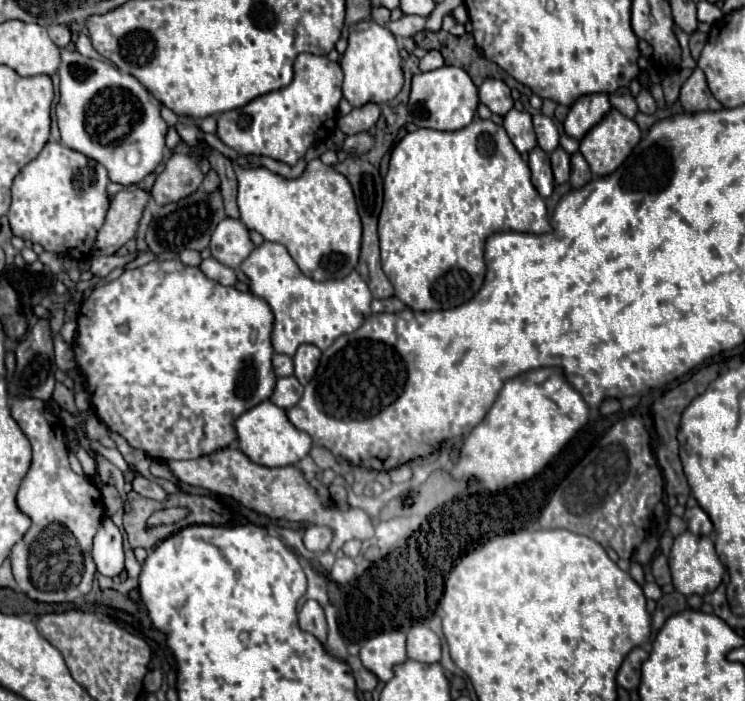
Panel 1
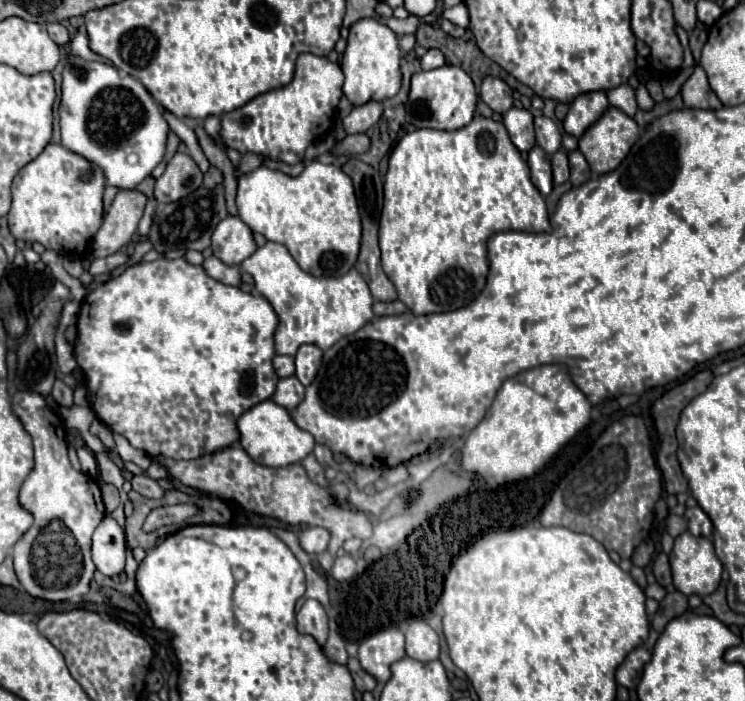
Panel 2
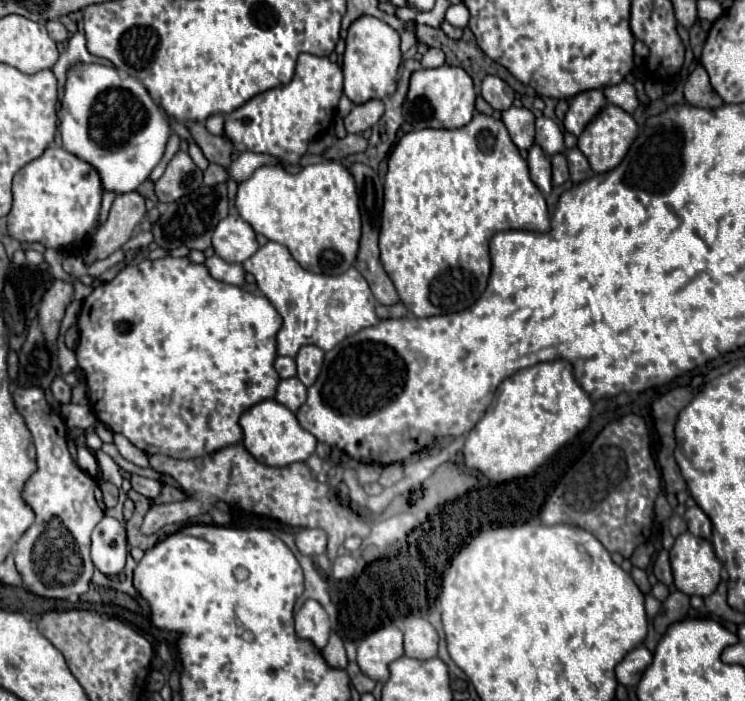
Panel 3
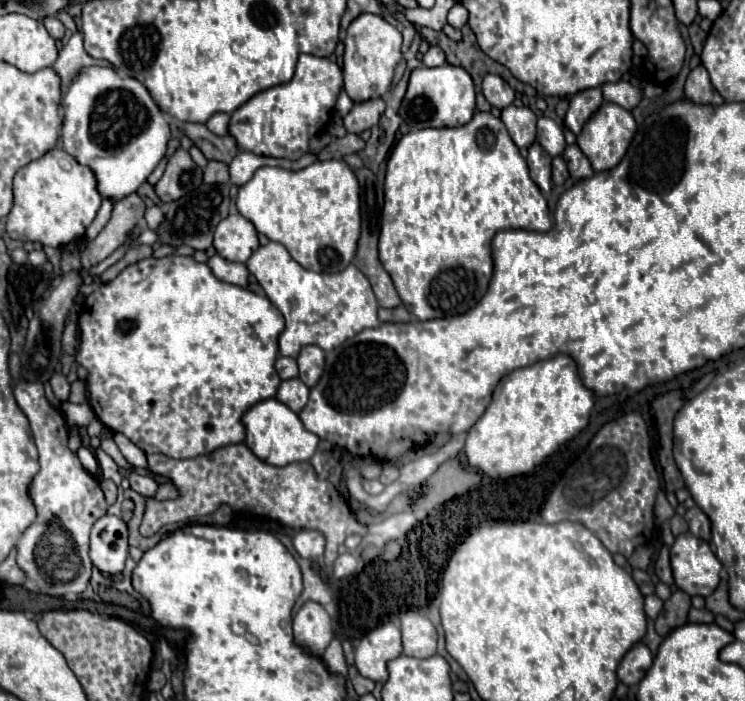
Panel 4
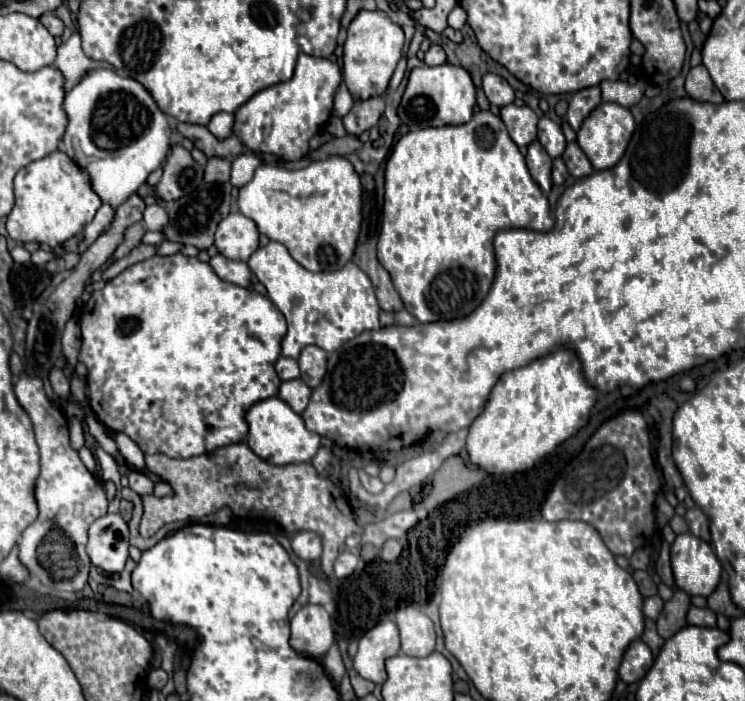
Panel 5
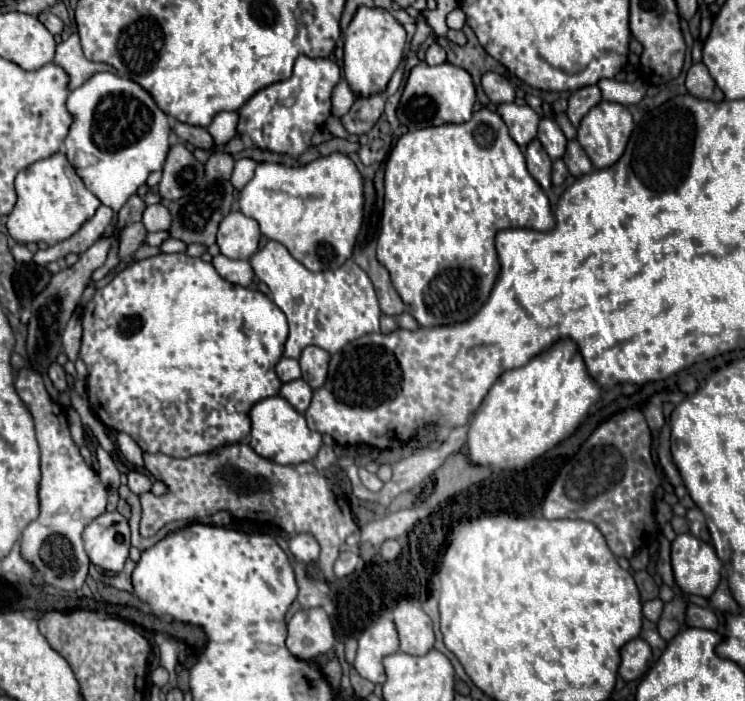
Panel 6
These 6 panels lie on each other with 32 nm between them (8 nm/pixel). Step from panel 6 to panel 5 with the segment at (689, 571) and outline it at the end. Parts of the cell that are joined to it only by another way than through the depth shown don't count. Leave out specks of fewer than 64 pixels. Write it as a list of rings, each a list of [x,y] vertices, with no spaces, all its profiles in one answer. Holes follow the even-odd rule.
[[[678,534],[671,545],[675,585],[690,596],[710,596],[720,582],[720,560],[712,546],[694,534]]]

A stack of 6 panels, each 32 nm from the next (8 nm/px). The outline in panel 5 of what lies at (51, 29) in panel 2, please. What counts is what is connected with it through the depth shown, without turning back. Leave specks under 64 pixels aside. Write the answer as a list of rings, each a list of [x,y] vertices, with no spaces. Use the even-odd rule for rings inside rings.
[[[44,14],[44,16],[40,16],[40,22],[46,26],[46,30],[52,34],[52,36],[60,36],[62,34],[62,30],[64,30],[64,24],[62,24],[62,20],[60,18],[56,18],[54,14]]]

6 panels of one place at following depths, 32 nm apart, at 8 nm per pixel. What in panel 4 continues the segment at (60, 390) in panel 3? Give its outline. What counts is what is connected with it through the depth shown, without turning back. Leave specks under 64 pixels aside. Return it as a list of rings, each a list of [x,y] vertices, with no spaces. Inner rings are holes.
[[[54,372],[52,374],[50,386],[52,386],[52,390],[54,390],[54,394],[56,394],[58,400],[68,400],[68,396],[70,396],[70,384],[68,384],[68,380],[66,380],[66,376],[62,372]]]

